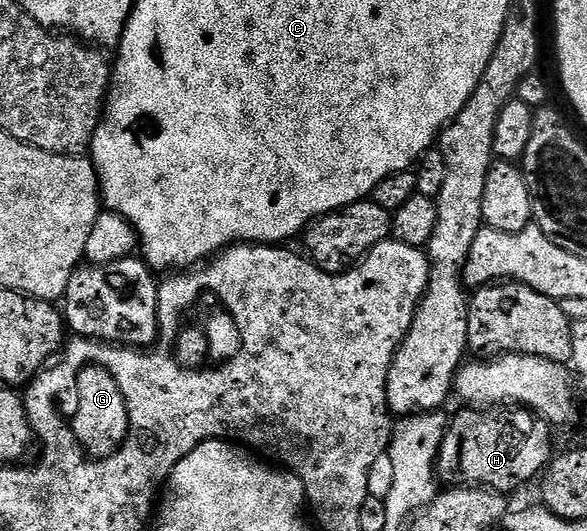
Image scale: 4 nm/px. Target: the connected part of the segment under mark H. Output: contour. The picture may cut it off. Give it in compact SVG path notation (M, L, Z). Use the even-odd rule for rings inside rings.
M473 406L461 409L449 421L446 437L438 451L436 476L446 486L477 486L491 488L494 492L511 494L517 488L522 488L530 479L537 477L552 459L555 451L550 441L551 425L547 424L541 416L521 406L495 406L479 410Z

